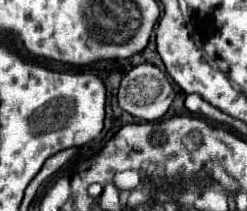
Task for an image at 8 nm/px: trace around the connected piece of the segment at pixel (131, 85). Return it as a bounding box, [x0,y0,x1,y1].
[118,63,174,121]

